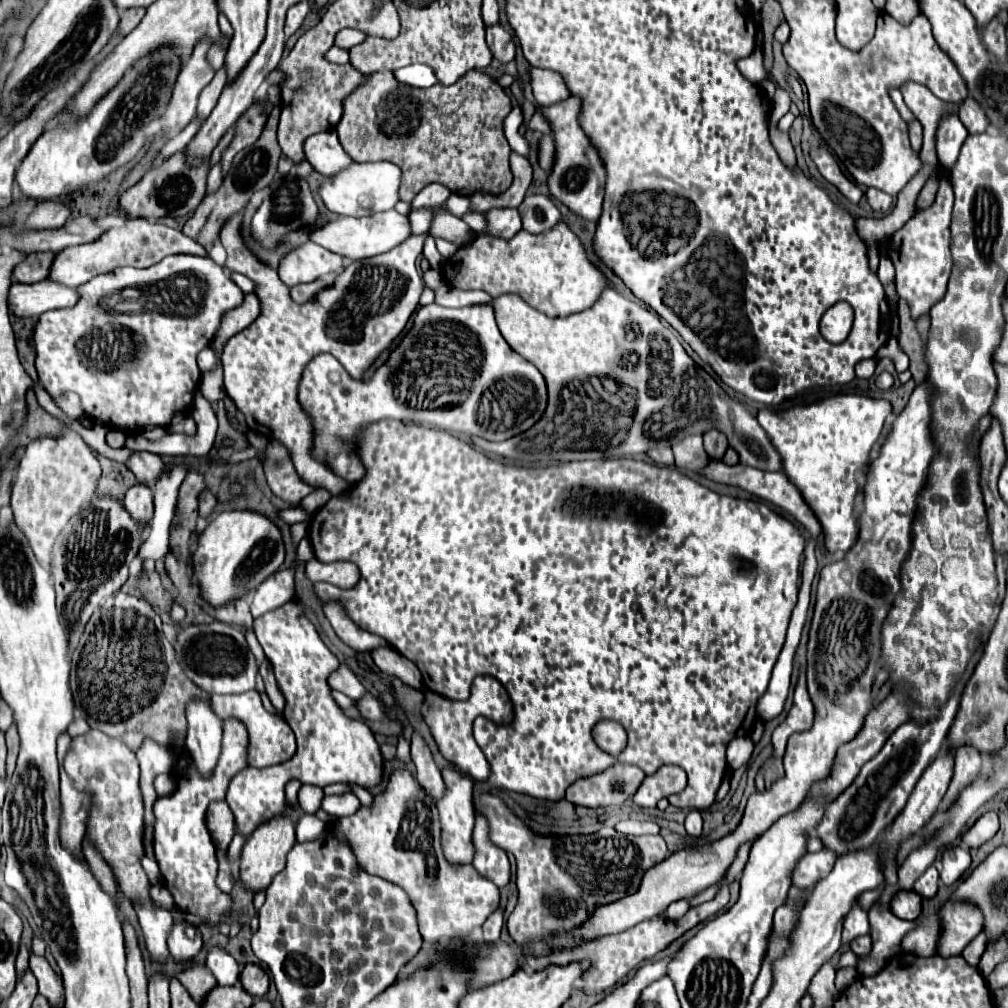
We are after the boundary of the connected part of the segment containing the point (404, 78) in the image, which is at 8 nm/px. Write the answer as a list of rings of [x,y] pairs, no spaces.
[[[410,64],[404,68],[394,70],[394,78],[402,84],[414,86],[414,88],[430,88],[434,86],[434,72],[426,68],[424,64]]]

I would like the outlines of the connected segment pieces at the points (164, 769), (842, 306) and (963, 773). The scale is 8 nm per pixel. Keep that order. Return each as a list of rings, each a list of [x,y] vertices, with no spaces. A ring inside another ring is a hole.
[[[146,740],[142,744],[142,748],[136,752],[138,762],[140,762],[140,788],[144,794],[144,853],[151,859],[155,858],[153,850],[153,834],[154,834],[154,812],[152,806],[158,800],[156,790],[154,790],[154,778],[156,774],[167,773],[172,770],[174,764],[174,754],[166,748],[162,748],[160,744],[154,744],[152,740]]]
[[[846,302],[834,304],[820,322],[820,332],[828,342],[842,342],[852,328],[852,308]]]
[[[970,746],[958,748],[956,758],[954,758],[954,776],[952,776],[948,792],[940,804],[942,810],[946,810],[954,802],[954,798],[958,798],[962,788],[970,786],[980,776],[980,768],[982,768],[982,758],[980,758],[978,750],[974,750]]]

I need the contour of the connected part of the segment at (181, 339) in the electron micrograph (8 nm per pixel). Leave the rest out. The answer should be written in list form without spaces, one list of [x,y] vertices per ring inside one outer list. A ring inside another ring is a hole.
[[[174,254],[174,256],[166,256],[162,262],[150,266],[150,268],[144,268],[144,270],[138,270],[138,268],[114,268],[112,272],[108,274],[100,274],[96,278],[92,278],[90,282],[82,284],[78,288],[78,302],[72,306],[72,308],[62,308],[62,310],[50,310],[50,312],[44,312],[38,322],[36,322],[36,328],[34,328],[34,344],[36,344],[36,370],[38,370],[38,376],[40,376],[40,382],[42,386],[52,394],[52,396],[60,396],[62,392],[76,392],[82,400],[82,408],[84,408],[84,414],[86,416],[92,416],[94,420],[102,420],[104,424],[108,424],[110,428],[116,428],[116,430],[122,430],[122,432],[138,432],[142,430],[144,426],[168,426],[174,412],[184,412],[184,414],[190,414],[190,408],[192,408],[192,398],[194,398],[194,392],[198,388],[198,382],[200,382],[200,368],[196,364],[196,356],[200,350],[208,348],[212,338],[214,338],[214,332],[218,330],[220,326],[220,318],[224,312],[236,308],[242,304],[242,290],[230,282],[230,278],[226,276],[226,272],[210,258],[206,256],[192,256],[192,254]],[[112,330],[126,330],[130,332],[130,338],[132,338],[132,344],[130,346],[122,346],[122,352],[116,352],[116,348],[112,348],[110,352],[110,346],[94,346],[94,332],[112,332]]]

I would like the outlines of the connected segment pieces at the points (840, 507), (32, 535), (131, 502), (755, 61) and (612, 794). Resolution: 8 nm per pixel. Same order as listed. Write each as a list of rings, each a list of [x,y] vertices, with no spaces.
[[[838,394],[788,410],[764,408],[756,416],[772,446],[782,456],[782,472],[798,486],[802,498],[806,498],[806,504],[816,514],[824,532],[824,546],[830,554],[848,552],[858,540],[858,520],[854,516],[858,484],[854,474],[866,470],[868,454],[880,438],[884,420],[890,414],[892,406],[886,400]]]
[[[68,428],[66,434],[58,440],[36,438],[28,444],[12,484],[12,512],[18,528],[22,528],[38,562],[46,570],[50,570],[50,546],[70,516],[78,514],[78,508],[86,508],[86,504],[90,504],[98,478],[100,464],[94,452],[72,428]]]
[[[134,484],[128,488],[124,496],[124,508],[134,516],[138,522],[150,522],[154,504],[152,504],[152,490],[146,484]]]
[[[756,48],[748,58],[742,58],[742,60],[738,60],[736,62],[736,66],[738,66],[738,70],[742,72],[742,76],[744,78],[748,78],[750,82],[754,82],[754,84],[760,84],[762,80],[766,80],[766,78],[770,78],[770,74],[768,74],[768,70],[764,68],[764,64],[762,64],[762,52]]]
[[[614,764],[600,774],[576,780],[566,790],[564,800],[586,808],[620,806],[636,794],[644,778],[646,774],[638,766]]]

